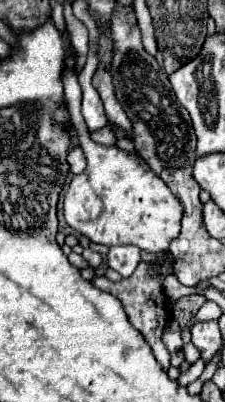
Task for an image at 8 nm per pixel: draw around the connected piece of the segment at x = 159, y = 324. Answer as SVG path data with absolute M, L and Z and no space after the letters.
M164 260L164 264L160 266L160 276L158 276L158 278L152 278L152 276L148 274L148 270L150 270L150 264L140 262L138 268L136 268L136 272L134 272L130 278L124 278L122 282L110 282L106 276L96 276L96 278L92 280L92 284L94 284L96 288L104 290L104 292L114 294L114 296L122 302L126 314L130 314L132 326L142 332L142 336L144 336L146 342L150 344L150 348L152 348L154 358L158 360L158 364L160 364L164 370L168 370L168 368L170 368L170 354L168 354L168 350L166 350L166 346L164 346L164 342L162 342L162 338L160 338L160 336L162 336L162 330L166 328L166 324L168 324L168 320L170 320L170 314L168 314L168 308L166 308L166 300L164 300L162 280L164 280L164 276L168 276L172 270L168 268L168 262L166 262L166 260Z

